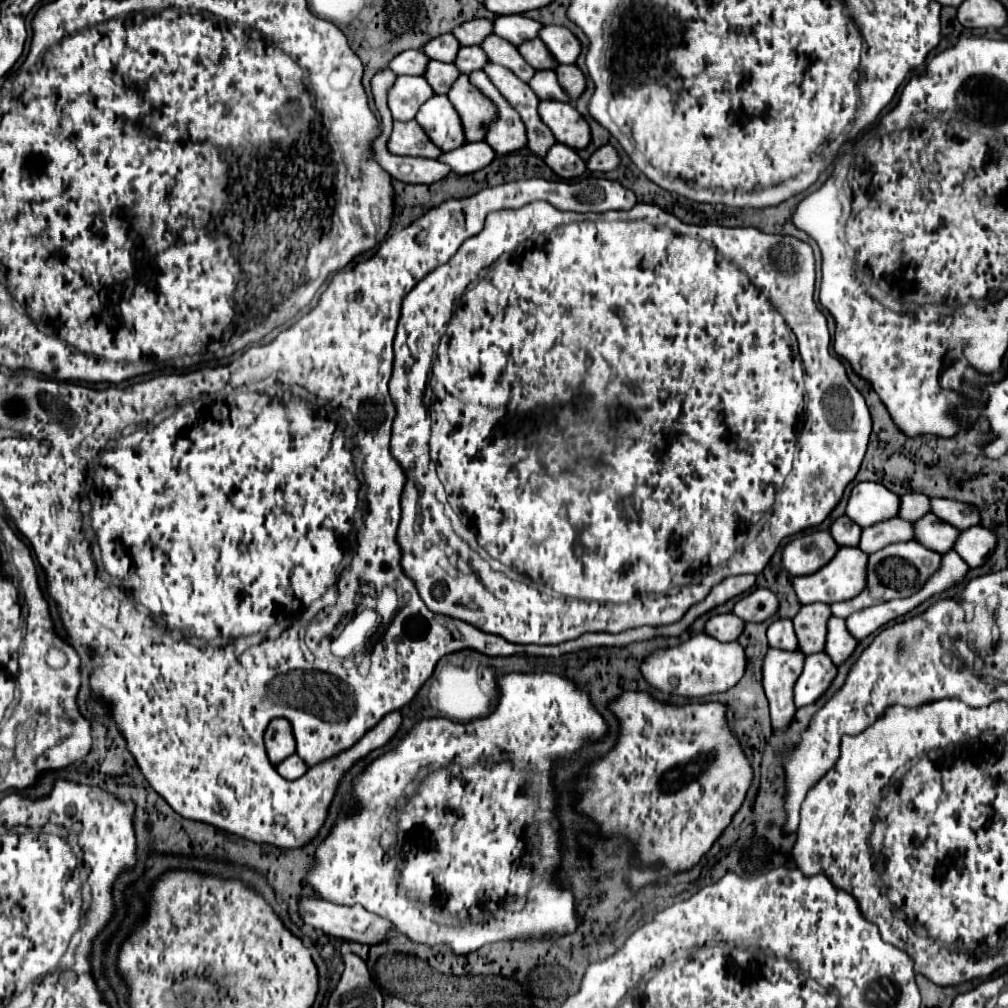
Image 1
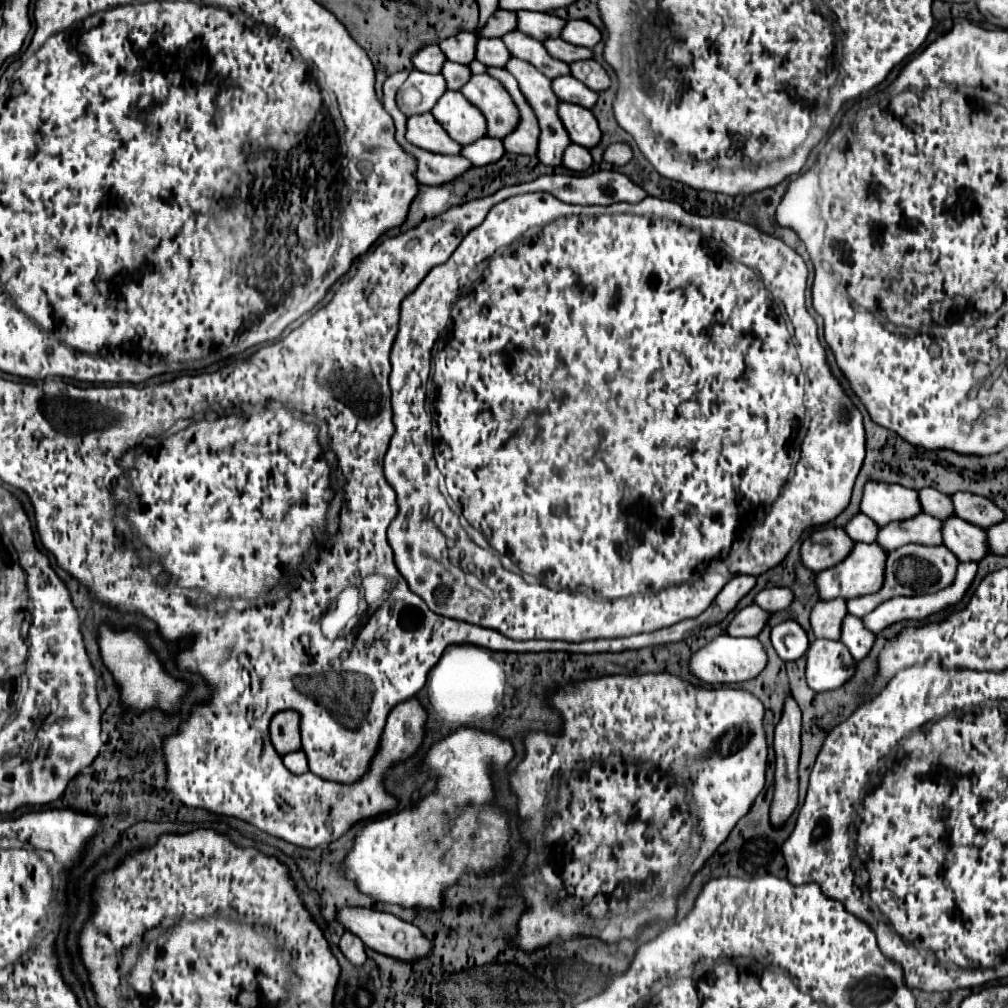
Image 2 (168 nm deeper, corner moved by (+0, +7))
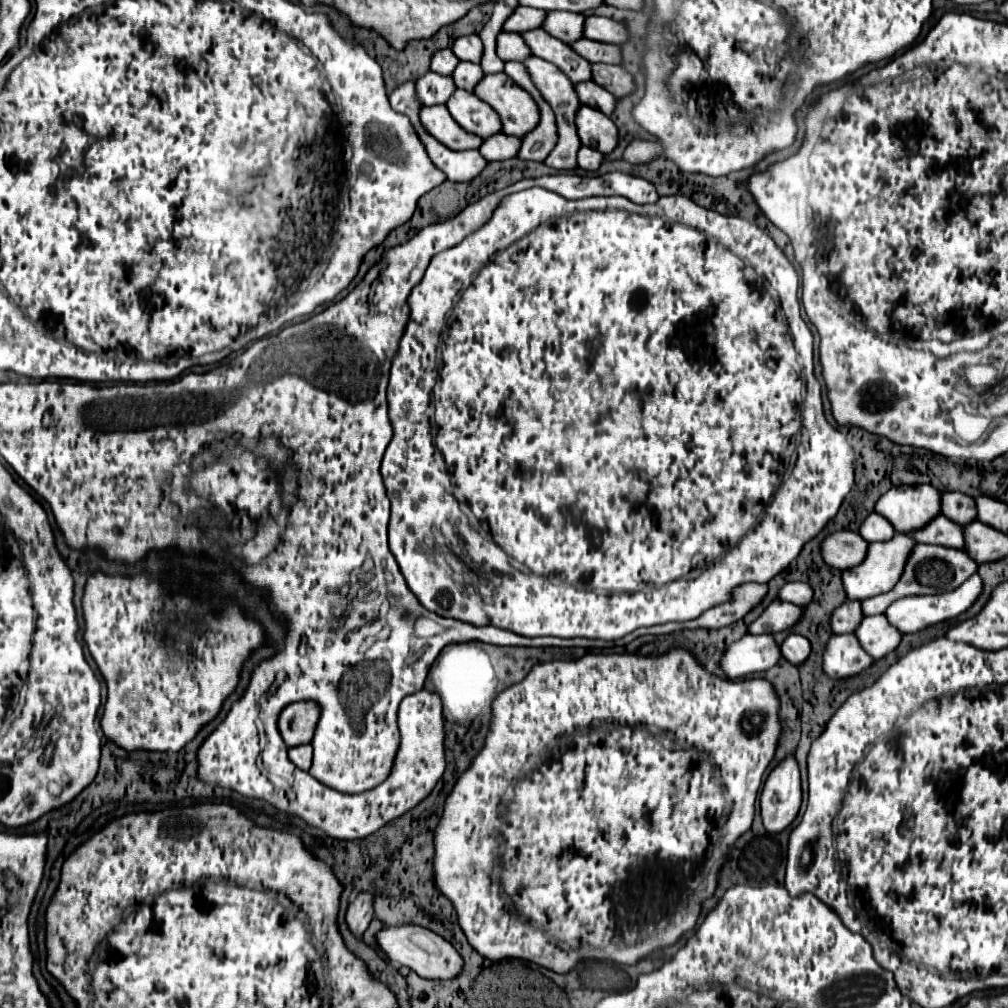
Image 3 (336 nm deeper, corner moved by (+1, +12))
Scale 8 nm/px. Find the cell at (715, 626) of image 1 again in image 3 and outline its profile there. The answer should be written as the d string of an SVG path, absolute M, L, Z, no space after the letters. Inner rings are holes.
M773 600L761 616L749 624L749 634L773 634L791 628L799 620L799 606L783 602L783 600Z

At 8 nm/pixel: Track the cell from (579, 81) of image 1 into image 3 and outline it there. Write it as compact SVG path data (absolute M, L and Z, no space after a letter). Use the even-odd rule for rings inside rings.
M591 64L593 80L609 90L615 98L627 96L633 92L633 78L617 64Z

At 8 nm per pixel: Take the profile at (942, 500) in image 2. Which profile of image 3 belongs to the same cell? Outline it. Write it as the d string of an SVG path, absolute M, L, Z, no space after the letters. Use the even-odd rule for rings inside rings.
M943 492L941 494L941 512L949 520L963 524L975 520L975 502L971 496L961 492Z

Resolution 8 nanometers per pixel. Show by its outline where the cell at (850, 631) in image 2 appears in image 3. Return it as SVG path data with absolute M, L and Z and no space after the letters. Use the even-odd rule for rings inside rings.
M865 616L857 630L855 636L859 638L859 644L867 654L871 654L873 660L879 660L887 656L891 650L899 646L901 634L893 630L893 626L887 622L887 618L881 616Z

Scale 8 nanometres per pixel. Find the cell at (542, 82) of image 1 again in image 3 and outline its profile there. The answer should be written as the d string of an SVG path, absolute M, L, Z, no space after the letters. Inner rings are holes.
M589 80L589 82L577 82L575 92L577 92L581 104L587 104L587 106L597 108L603 114L611 116L611 112L615 108L615 96L611 96L605 88L599 88L593 80Z

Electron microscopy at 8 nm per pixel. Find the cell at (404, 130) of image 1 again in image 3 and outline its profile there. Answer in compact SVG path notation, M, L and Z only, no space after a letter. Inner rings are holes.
M445 104L423 106L419 112L419 118L421 118L421 124L425 126L425 130L451 150L471 150L471 148L479 148L479 142L483 142L479 136L465 132L451 118Z

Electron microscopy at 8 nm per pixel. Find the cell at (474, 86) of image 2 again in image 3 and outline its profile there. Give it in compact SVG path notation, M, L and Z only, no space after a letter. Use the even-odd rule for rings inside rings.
M503 72L485 74L473 94L499 114L503 134L521 138L527 130L535 128L535 122L539 122L535 100L525 90L519 90L519 86L515 86L515 82L511 82Z

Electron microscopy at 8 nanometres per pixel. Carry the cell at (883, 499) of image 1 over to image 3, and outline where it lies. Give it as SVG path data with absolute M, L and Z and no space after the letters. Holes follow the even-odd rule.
M931 484L895 486L877 500L875 512L887 518L897 532L919 530L923 522L939 514L939 498L941 492Z

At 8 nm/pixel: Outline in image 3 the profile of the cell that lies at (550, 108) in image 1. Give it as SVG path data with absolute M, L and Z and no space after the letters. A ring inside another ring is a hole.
M579 106L575 114L577 134L583 146L609 154L617 146L617 126L603 112L591 106Z

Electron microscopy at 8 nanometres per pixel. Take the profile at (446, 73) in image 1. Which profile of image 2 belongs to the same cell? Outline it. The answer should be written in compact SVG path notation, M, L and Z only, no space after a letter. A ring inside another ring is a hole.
M446 61L444 69L442 69L442 75L448 83L448 89L460 91L460 87L464 87L464 83L468 83L468 79L472 77L472 71L470 71L468 65L458 65L458 63Z

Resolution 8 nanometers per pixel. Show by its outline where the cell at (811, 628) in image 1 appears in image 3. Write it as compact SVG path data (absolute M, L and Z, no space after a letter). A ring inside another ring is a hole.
M847 600L841 606L837 606L831 614L831 630L833 634L847 634L853 632L859 624L859 618L863 618L861 606L857 600Z

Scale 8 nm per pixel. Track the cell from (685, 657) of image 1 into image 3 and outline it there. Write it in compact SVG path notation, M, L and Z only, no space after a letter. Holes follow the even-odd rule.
M745 634L723 648L719 666L727 678L741 678L753 672L769 670L779 660L779 656L779 646L771 634Z

